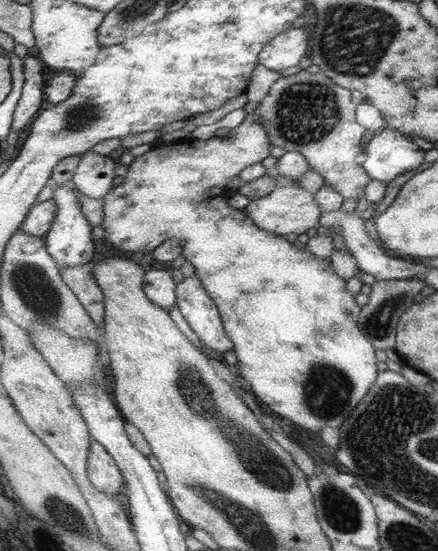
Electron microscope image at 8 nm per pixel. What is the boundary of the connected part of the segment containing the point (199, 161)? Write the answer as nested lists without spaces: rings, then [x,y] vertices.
[[[255,108],[239,126],[233,128],[231,134],[223,137],[211,137],[206,141],[185,138],[177,141],[172,145],[161,145],[154,147],[143,155],[136,157],[130,165],[128,165],[127,174],[123,177],[122,183],[113,187],[109,193],[102,198],[104,200],[104,219],[101,224],[105,232],[105,239],[118,249],[129,252],[153,253],[161,245],[178,238],[187,244],[184,247],[184,257],[191,262],[196,268],[196,276],[201,279],[205,290],[208,290],[209,296],[213,298],[219,307],[221,317],[225,327],[225,332],[232,339],[234,344],[234,352],[238,359],[236,366],[241,376],[246,380],[246,386],[253,390],[253,394],[257,397],[257,401],[267,405],[274,414],[279,415],[282,419],[293,424],[305,428],[305,430],[313,430],[313,432],[321,432],[326,426],[339,428],[343,426],[343,422],[348,420],[351,413],[360,405],[365,398],[369,389],[375,384],[378,374],[377,356],[375,356],[376,346],[364,335],[364,331],[358,325],[362,308],[356,301],[356,295],[347,290],[345,279],[336,273],[331,266],[329,258],[319,259],[309,250],[297,249],[293,245],[293,239],[285,236],[272,234],[267,230],[263,230],[249,216],[247,209],[238,209],[229,204],[228,199],[234,191],[229,189],[231,181],[240,177],[245,169],[253,164],[262,163],[269,155],[272,154],[273,144],[269,133],[261,126],[259,115]]]

